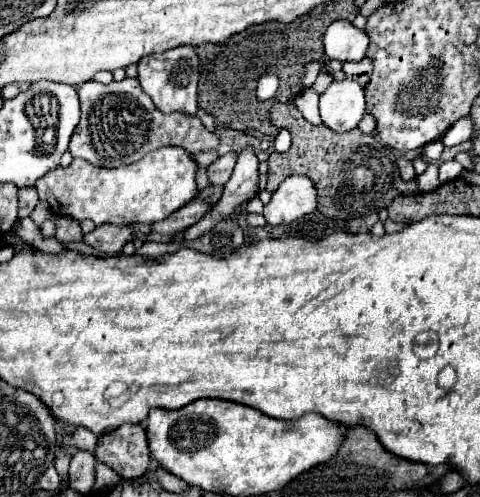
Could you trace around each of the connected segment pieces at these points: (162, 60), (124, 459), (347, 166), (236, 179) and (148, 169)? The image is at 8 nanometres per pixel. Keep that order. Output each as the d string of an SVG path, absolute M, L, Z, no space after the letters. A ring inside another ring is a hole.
M178 46L172 50L166 50L164 54L150 54L148 58L140 58L138 62L138 82L142 90L152 98L154 106L158 110L168 112L196 112L196 88L198 88L198 72L200 58L196 54L194 46Z
M124 424L104 434L104 458L96 458L116 470L122 478L142 476L150 468L146 432L140 426Z
M274 104L270 120L276 128L292 132L292 146L284 154L272 152L268 158L268 186L270 194L276 192L280 182L290 174L312 178L318 188L320 212L326 218L360 218L386 208L396 196L418 192L416 180L404 182L398 172L396 154L386 148L380 138L362 134L358 128L350 132L334 132L328 126L314 126L296 110L294 104Z
M246 146L238 156L230 180L224 184L220 200L200 218L200 222L196 222L184 232L184 240L196 240L204 236L210 228L228 220L236 208L252 200L256 194L258 194L258 158L254 146Z
M168 146L146 154L140 162L118 166L118 168L100 168L74 158L70 166L56 168L36 182L38 196L48 200L52 210L62 216L72 216L74 220L90 218L96 226L100 224L154 224L182 206L190 204L196 194L196 160L186 150L178 146ZM58 202L58 204L56 204Z

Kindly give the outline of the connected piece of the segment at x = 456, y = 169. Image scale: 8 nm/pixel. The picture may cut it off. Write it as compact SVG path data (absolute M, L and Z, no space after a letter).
M448 160L448 162L442 162L440 164L440 182L448 182L452 178L458 178L462 172L462 166L454 160Z

